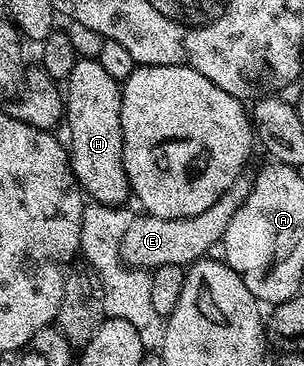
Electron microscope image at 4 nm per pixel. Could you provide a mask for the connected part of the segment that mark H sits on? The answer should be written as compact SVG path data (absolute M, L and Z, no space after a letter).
M81 59L73 67L73 71L67 77L65 82L65 126L71 132L71 141L69 140L69 156L71 158L71 170L74 171L76 179L79 180L79 187L84 194L96 205L109 205L123 207L128 204L129 198L132 196L131 184L127 178L125 171L125 163L123 162L123 132L121 131L121 95L123 94L120 82L113 79L113 75L105 72L105 67L101 67L98 59Z

